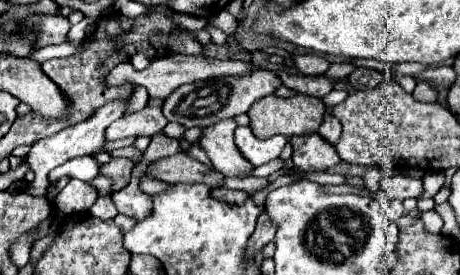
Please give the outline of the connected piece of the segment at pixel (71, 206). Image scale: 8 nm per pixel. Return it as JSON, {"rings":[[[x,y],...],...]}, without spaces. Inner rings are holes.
{"rings":[[[70,179],[55,199],[56,208],[64,215],[88,211],[98,198],[97,190],[88,182]]]}

